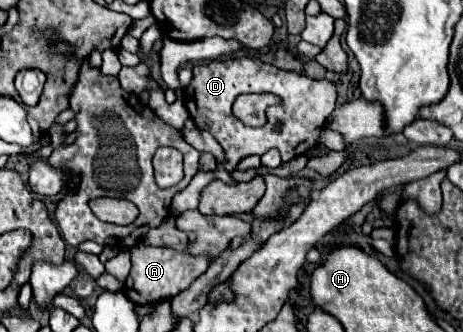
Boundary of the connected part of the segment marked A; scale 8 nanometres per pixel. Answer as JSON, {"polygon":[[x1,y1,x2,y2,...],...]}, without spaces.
{"polygon":[[135,245,131,249,131,273,125,281,125,295,139,305,145,303,159,303,163,299,169,299,181,291,185,291,205,269,207,269,209,257,193,257,189,253,179,253,165,247,145,247]]}

